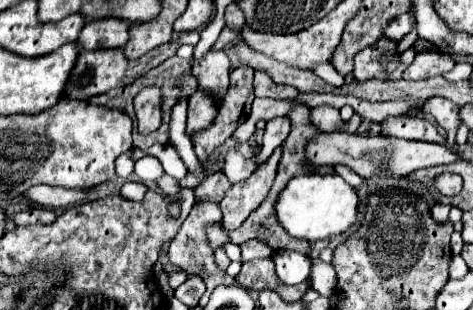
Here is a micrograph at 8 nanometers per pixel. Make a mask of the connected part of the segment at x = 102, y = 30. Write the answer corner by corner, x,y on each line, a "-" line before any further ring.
117,17
89,21
77,39
77,43
83,49
113,49
123,47
127,41
129,41
129,21

